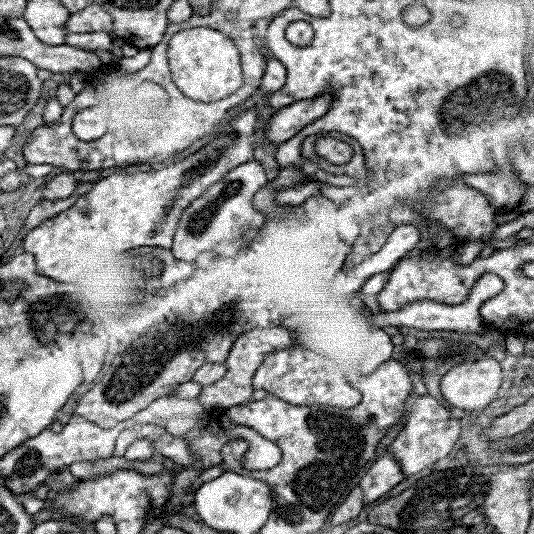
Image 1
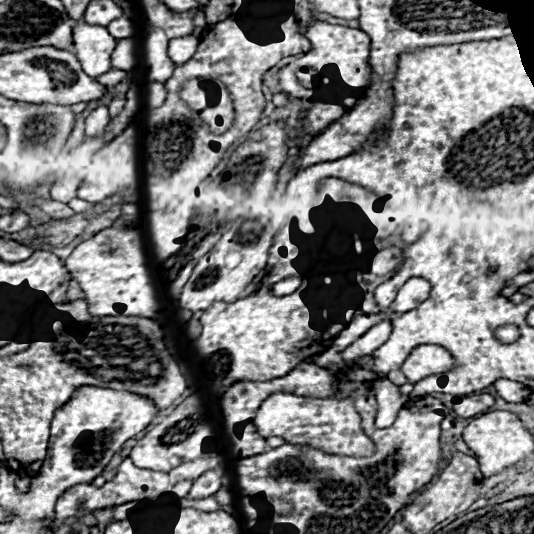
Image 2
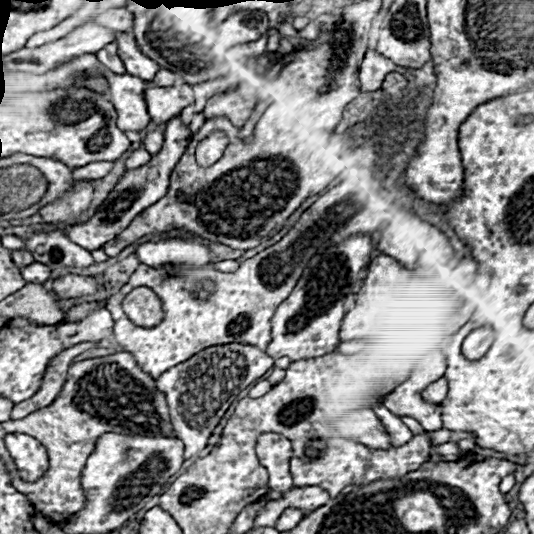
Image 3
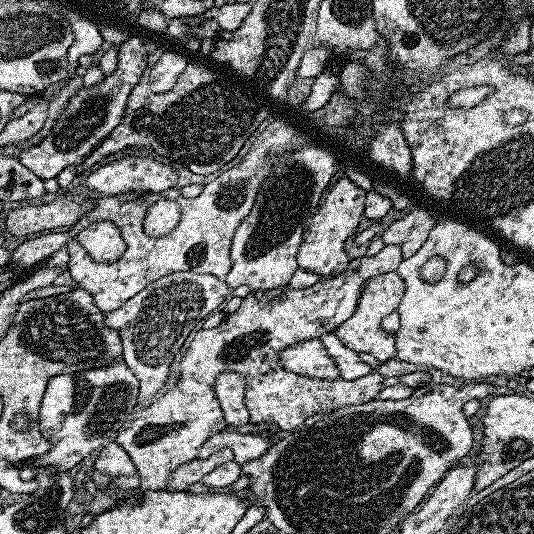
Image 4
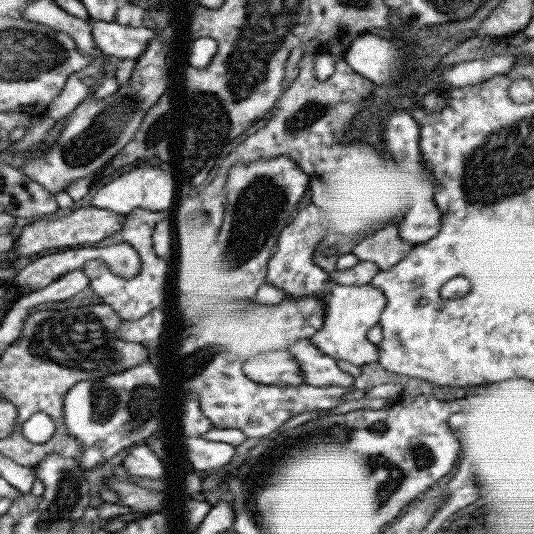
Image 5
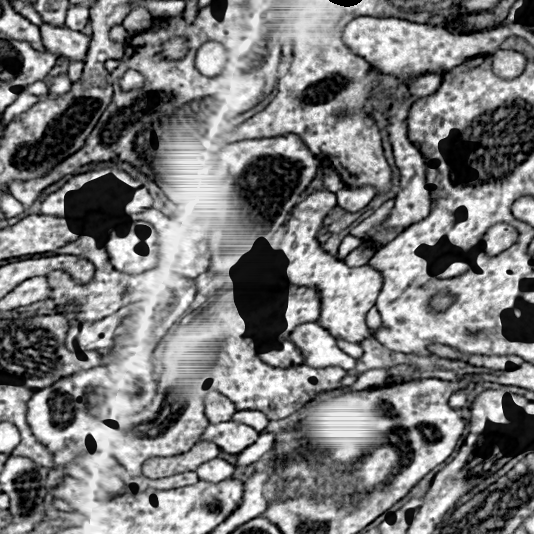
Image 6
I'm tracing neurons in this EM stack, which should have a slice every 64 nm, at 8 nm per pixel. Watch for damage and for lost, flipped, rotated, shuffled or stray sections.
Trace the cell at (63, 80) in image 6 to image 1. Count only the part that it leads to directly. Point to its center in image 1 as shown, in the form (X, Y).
(54, 110)

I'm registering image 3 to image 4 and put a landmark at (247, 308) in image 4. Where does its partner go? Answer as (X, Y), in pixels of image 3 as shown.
(291, 377)

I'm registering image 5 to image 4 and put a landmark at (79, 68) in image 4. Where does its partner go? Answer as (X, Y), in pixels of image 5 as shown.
(87, 90)

